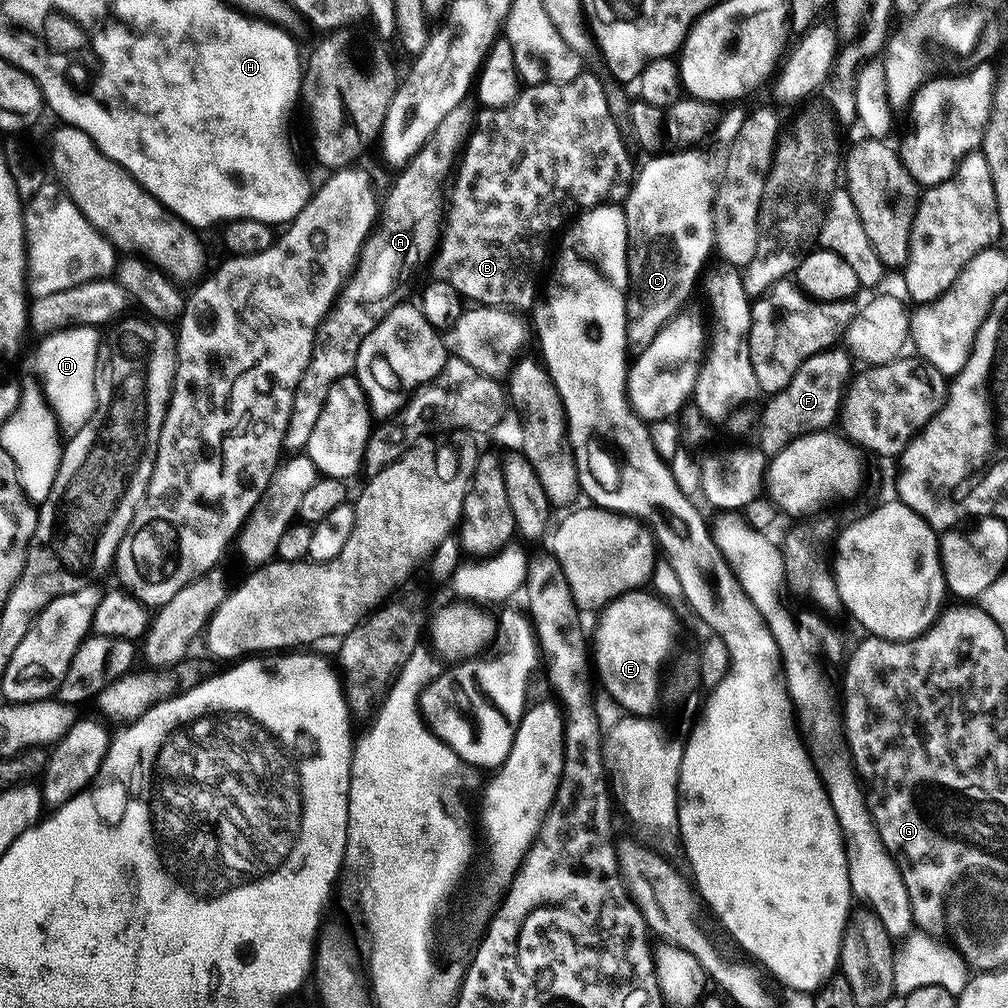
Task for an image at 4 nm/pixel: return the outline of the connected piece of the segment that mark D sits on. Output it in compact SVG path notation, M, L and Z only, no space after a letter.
M78 326L51 332L39 341L36 348L35 375L44 390L44 397L52 407L56 423L68 434L73 434L91 418L96 406L95 356L98 354L101 333L96 328Z

